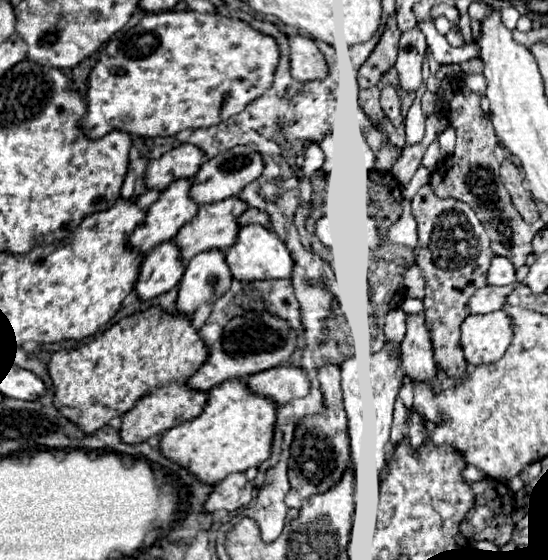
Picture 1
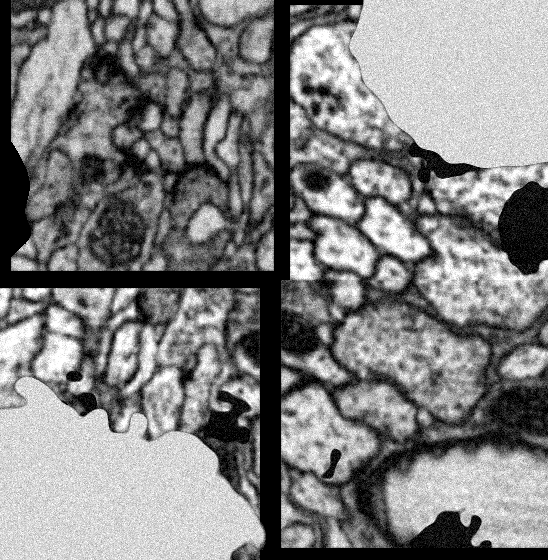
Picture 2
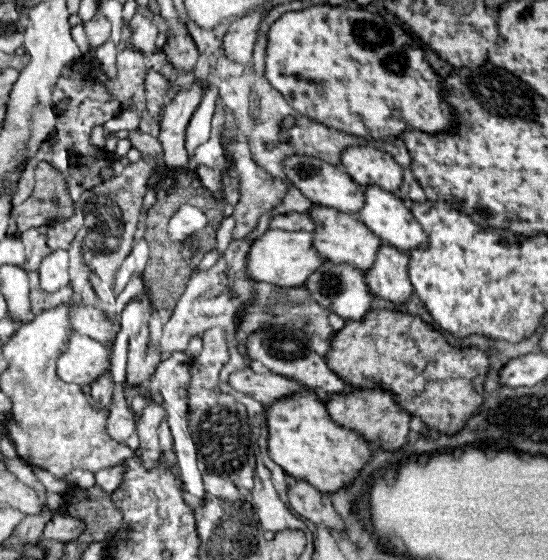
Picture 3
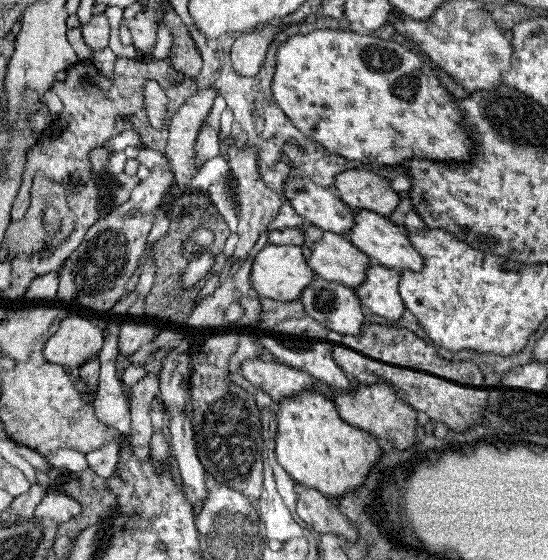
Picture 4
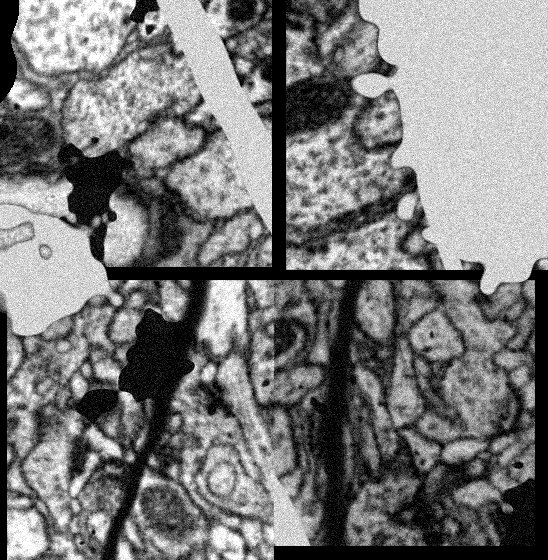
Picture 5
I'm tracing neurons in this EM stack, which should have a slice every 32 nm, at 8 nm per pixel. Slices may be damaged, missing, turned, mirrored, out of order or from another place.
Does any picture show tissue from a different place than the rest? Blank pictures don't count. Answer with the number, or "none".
none

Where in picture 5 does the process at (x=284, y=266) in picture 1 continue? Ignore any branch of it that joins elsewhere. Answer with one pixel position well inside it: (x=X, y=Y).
(x=18, y=537)

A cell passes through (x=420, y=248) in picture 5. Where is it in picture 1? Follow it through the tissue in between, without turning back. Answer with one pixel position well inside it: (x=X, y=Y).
(x=172, y=209)

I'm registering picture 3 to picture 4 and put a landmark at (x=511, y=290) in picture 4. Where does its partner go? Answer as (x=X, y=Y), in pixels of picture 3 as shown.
(x=516, y=269)

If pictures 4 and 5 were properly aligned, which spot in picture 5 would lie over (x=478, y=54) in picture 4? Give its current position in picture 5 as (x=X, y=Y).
(x=357, y=42)

